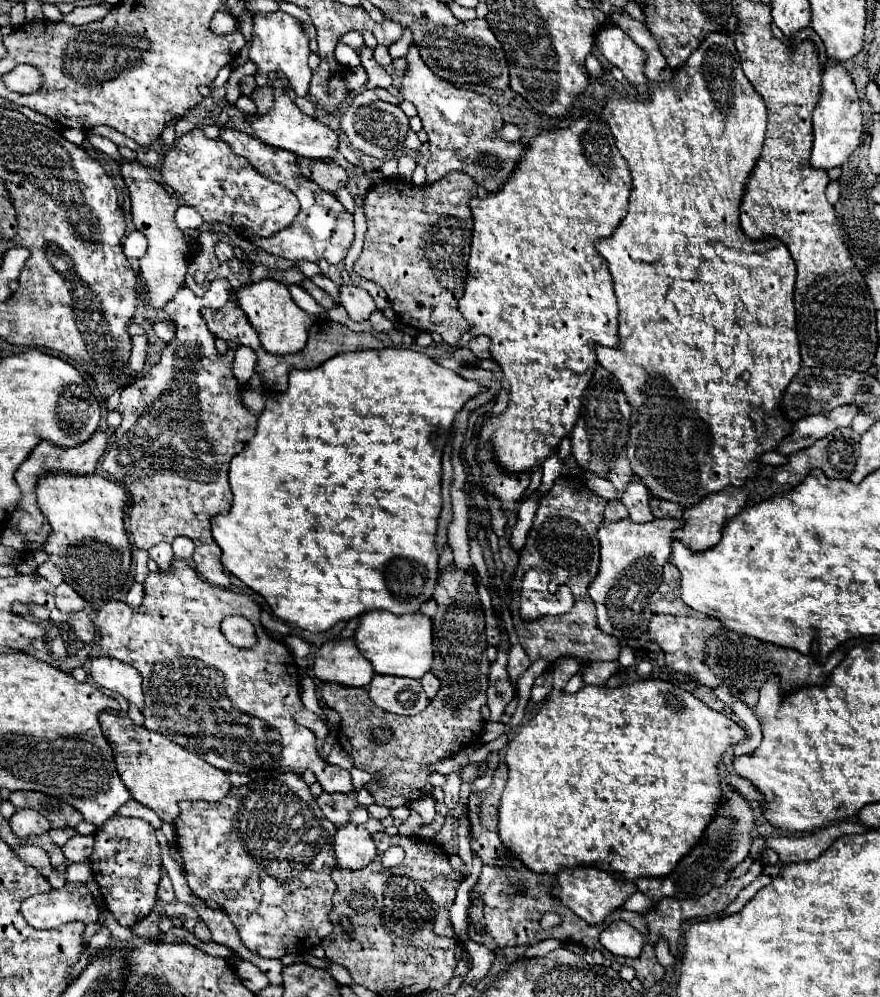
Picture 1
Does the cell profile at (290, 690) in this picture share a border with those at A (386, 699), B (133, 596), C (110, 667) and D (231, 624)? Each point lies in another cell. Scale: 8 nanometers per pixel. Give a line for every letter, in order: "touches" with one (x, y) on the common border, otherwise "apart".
A: apart
B: touches (141, 601)
C: touches (135, 670)
D: touches (229, 641)

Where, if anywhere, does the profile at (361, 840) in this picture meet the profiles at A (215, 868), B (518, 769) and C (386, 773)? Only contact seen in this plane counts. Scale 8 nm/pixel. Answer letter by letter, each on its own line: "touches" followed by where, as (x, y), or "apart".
A: touches (333, 847)
B: apart
C: apart

